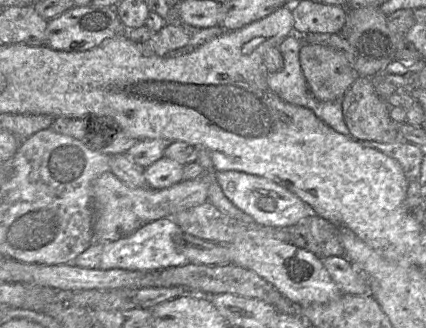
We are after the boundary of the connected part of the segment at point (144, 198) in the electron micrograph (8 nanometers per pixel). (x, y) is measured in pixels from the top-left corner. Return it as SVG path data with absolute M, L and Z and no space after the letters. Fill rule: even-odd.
M105 172L92 184L94 207L93 241L110 243L129 236L142 226L166 218L184 210L200 206L207 202L208 181L202 177L181 181L164 189L131 188L121 182L113 173Z

